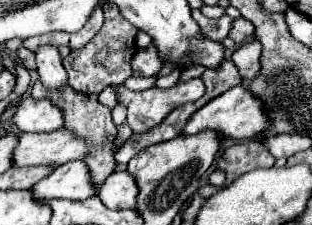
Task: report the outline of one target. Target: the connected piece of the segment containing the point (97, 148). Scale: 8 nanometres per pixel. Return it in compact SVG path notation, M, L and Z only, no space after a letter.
M34 84L32 86L32 96L34 98L50 98L52 102L56 102L56 106L64 110L64 126L88 140L90 156L84 162L90 166L94 182L102 184L114 172L114 164L116 164L114 152L112 152L112 140L116 136L116 130L112 130L110 108L100 104L98 94L74 94L74 90L70 90L68 84L62 90L46 90L42 84Z

